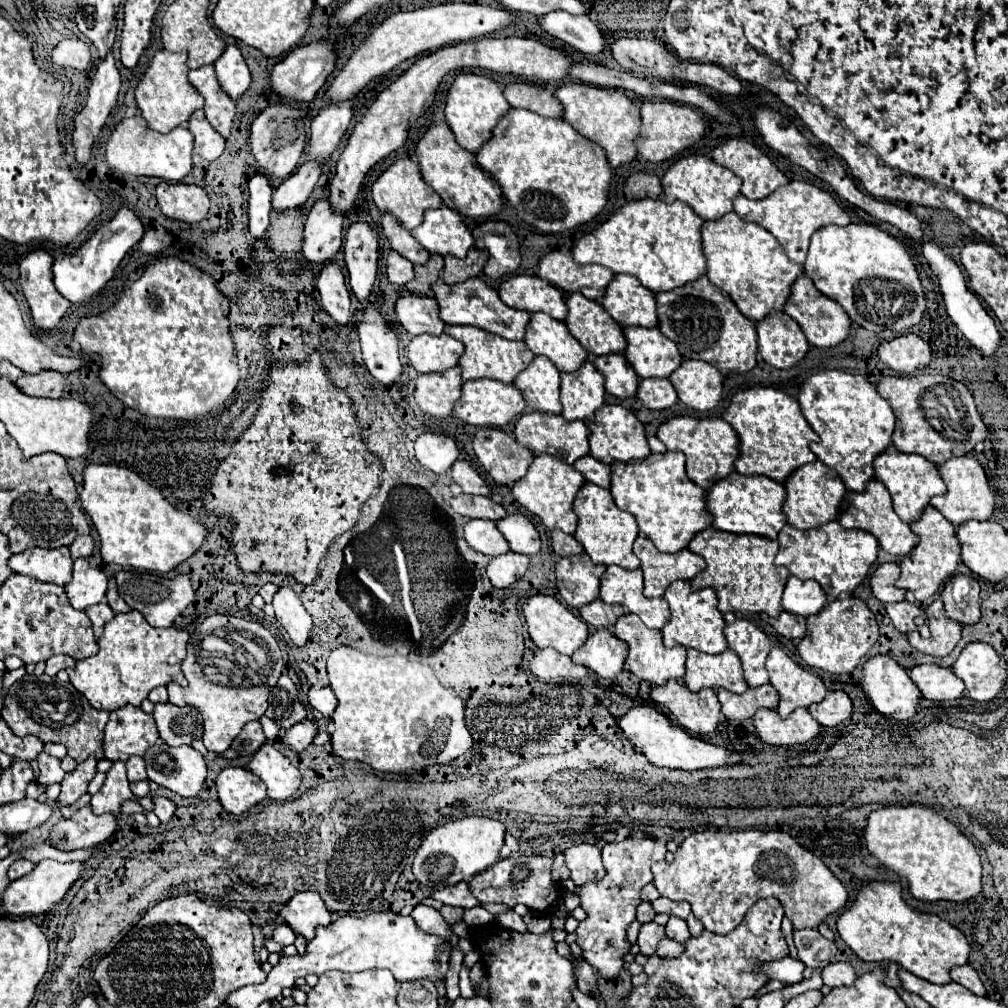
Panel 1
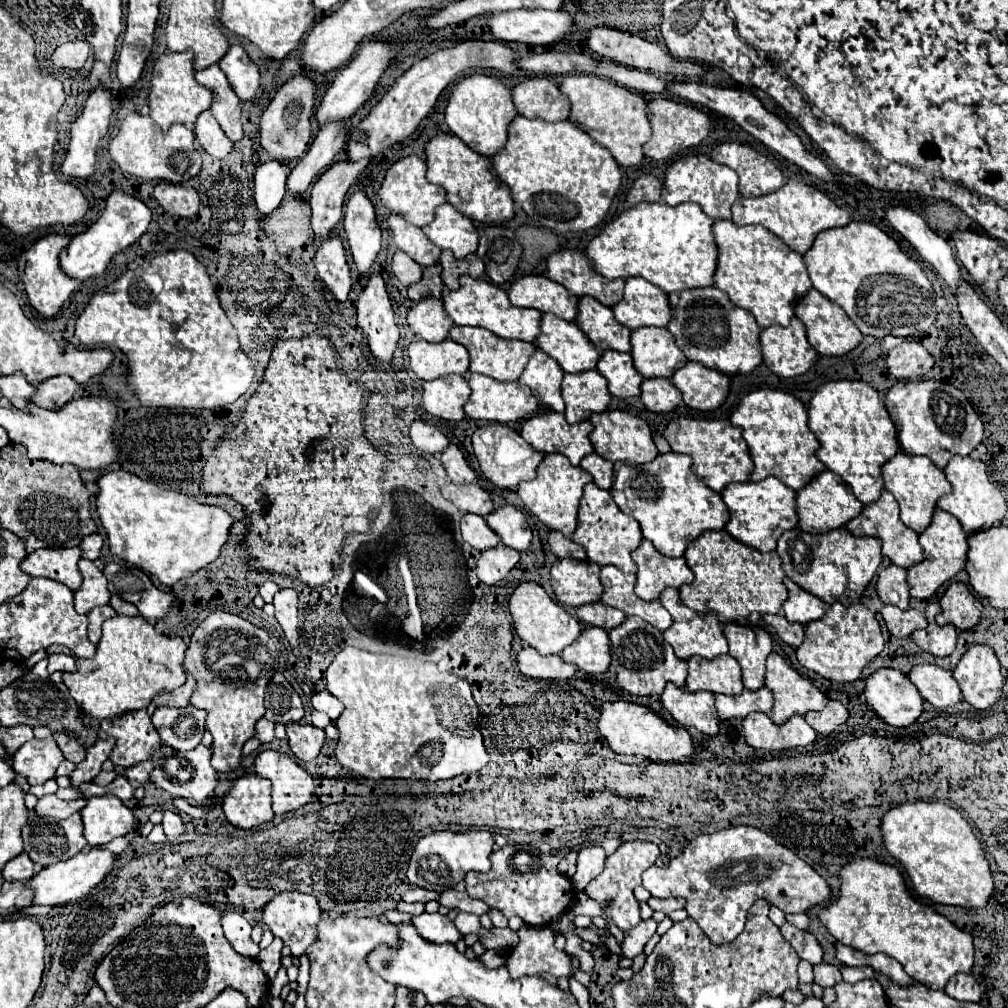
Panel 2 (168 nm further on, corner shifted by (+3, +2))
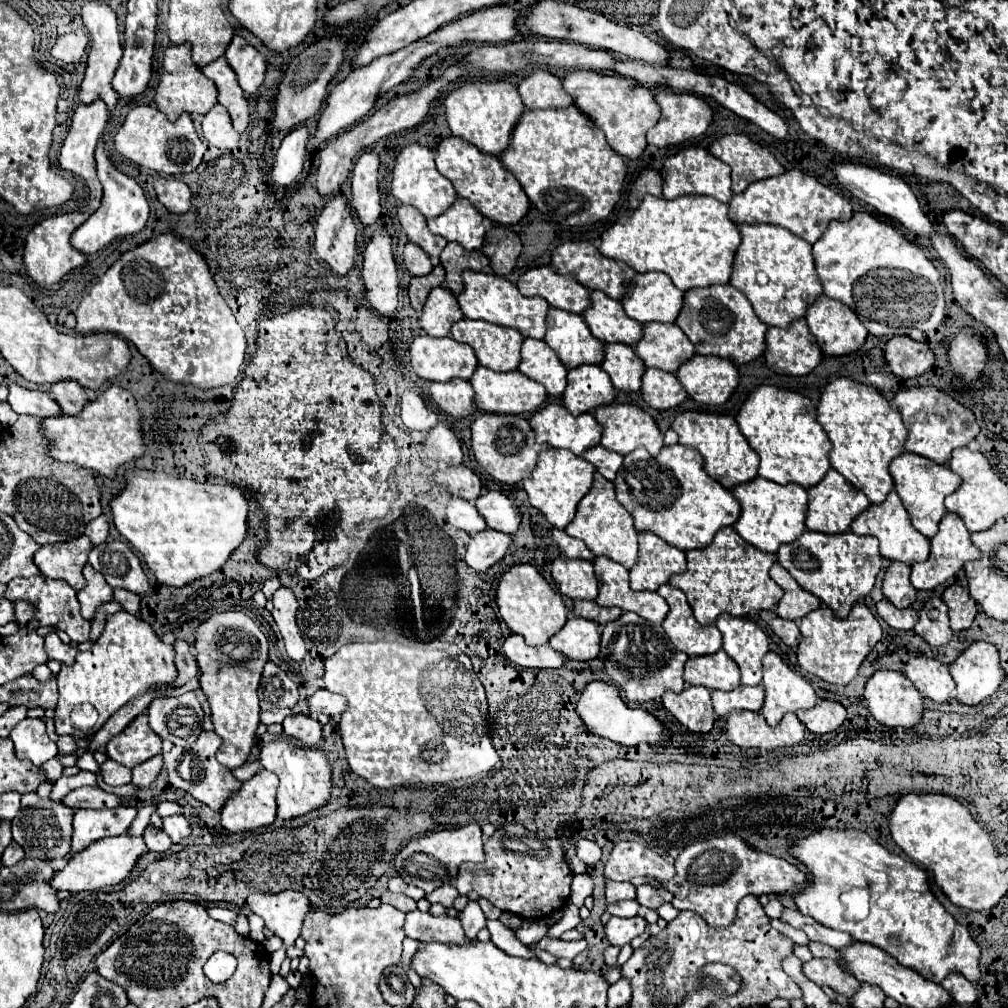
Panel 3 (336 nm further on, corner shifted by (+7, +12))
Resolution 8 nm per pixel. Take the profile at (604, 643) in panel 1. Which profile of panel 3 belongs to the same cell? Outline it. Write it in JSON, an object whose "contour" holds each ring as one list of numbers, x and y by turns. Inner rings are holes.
{"contour":[[572,617,550,639,550,647,564,653,568,659,590,661,600,653,600,625,590,619]]}

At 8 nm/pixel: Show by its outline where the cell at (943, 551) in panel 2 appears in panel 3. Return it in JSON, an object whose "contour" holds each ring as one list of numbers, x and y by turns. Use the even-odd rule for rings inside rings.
{"contour":[[948,511,938,525,938,533,934,537,930,537,930,557,922,563,912,565,910,581,916,589,936,589,940,583,954,577,964,567,964,563,980,557,981,553,970,541,970,533,968,533,966,525,962,523,962,519,956,513]]}

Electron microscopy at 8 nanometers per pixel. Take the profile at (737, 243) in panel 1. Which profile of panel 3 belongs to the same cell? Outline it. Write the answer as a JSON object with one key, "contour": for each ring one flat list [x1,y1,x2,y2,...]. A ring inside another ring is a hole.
{"contour":[[744,223,736,227,742,243,736,249,728,283,744,293,762,323,786,327,790,321,804,317,806,307,824,293,814,269,814,259,810,253,812,245,778,225]]}

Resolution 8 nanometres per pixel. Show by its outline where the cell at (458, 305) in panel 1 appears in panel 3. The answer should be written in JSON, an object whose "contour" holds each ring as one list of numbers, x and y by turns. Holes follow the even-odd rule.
{"contour":[[464,271,464,291,456,295,458,305,468,319,482,319,490,321,494,325,504,325,504,327,514,327,518,329,524,337,534,337,542,339,546,333,546,311,548,311,548,301,542,297,524,297,516,289,514,283,506,281,504,277,498,277,494,273,474,273,474,271]]}

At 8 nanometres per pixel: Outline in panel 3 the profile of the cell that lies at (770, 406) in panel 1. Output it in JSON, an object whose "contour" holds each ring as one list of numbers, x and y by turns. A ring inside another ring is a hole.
{"contour":[[758,385,736,415,736,423,750,447,760,455,758,475,776,483,798,483,810,487,818,483,830,469,830,439,816,421,814,403,794,391,776,385]]}

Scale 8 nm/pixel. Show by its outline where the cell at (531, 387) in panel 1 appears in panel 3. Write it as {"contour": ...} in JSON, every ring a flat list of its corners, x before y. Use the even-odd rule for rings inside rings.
{"contour":[[528,337,522,345,522,363,520,373,528,375,532,381,538,381,546,387,550,397,560,397,566,387,566,367,560,363,554,349,550,349,542,339]]}

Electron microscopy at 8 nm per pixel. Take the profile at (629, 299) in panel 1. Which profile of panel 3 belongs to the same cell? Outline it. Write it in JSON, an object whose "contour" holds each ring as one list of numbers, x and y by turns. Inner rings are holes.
{"contour":[[636,273,632,289,622,299,622,307,624,313,638,323,674,323,682,307,682,291,674,287,668,275]]}

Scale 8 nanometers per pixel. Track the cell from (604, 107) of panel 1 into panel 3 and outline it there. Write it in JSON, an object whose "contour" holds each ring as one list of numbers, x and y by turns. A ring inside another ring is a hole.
{"contour":[[574,69,562,77,566,93,572,95,574,105,588,115,596,127,606,133,610,147,622,157,636,159,646,149,646,131,658,121,660,107,650,89,626,79,622,75,604,75,586,69]]}

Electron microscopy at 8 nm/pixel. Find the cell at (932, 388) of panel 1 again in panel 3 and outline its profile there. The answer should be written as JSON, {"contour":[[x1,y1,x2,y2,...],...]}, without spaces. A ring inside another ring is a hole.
{"contour":[[904,387,894,393,892,405,900,411,908,431,904,449,908,453,928,457,940,465,946,465,950,461,952,449,966,447,980,433,974,413,968,407,960,405,948,391,942,391,938,387]]}

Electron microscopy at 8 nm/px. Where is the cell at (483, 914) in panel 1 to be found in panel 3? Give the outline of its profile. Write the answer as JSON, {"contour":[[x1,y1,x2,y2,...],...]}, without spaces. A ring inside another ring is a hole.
{"contour":[[486,921,486,929,492,935,492,943,502,949,508,955,516,955,516,957,532,957,532,953,516,939,514,931,510,931,506,925,502,925,500,921]]}

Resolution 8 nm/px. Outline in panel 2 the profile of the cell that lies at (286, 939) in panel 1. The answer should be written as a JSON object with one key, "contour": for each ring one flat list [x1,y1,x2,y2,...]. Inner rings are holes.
{"contour":[[274,939,272,945,266,947,266,949,262,949,260,955,258,955,258,961,260,961,260,965,262,965,262,971,264,971,270,979,274,979,276,973,278,973,278,969,280,969,280,967,278,967,278,965,280,965,280,949,282,949,282,939]]}

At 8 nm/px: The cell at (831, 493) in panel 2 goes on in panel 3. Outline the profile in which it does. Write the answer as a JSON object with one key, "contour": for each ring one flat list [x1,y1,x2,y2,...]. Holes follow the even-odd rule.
{"contour":[[830,469,824,479,816,485,812,485,808,491,808,513,806,513,806,529,820,531,820,533,844,533,850,529,852,519,864,511,870,501,864,493,860,493,856,487,852,487,836,469]]}

